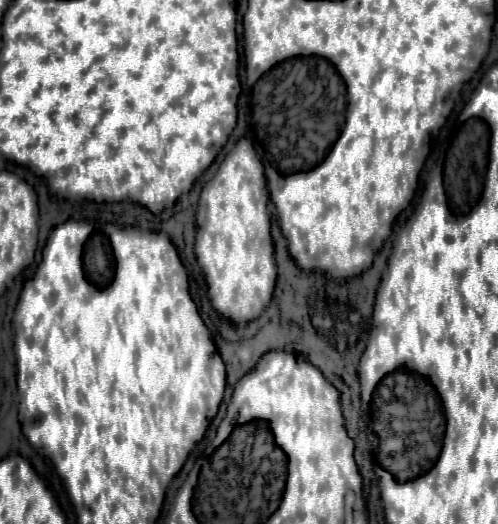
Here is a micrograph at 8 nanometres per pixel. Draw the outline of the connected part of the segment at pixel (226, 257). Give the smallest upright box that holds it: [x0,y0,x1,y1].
[194,140,276,324]

